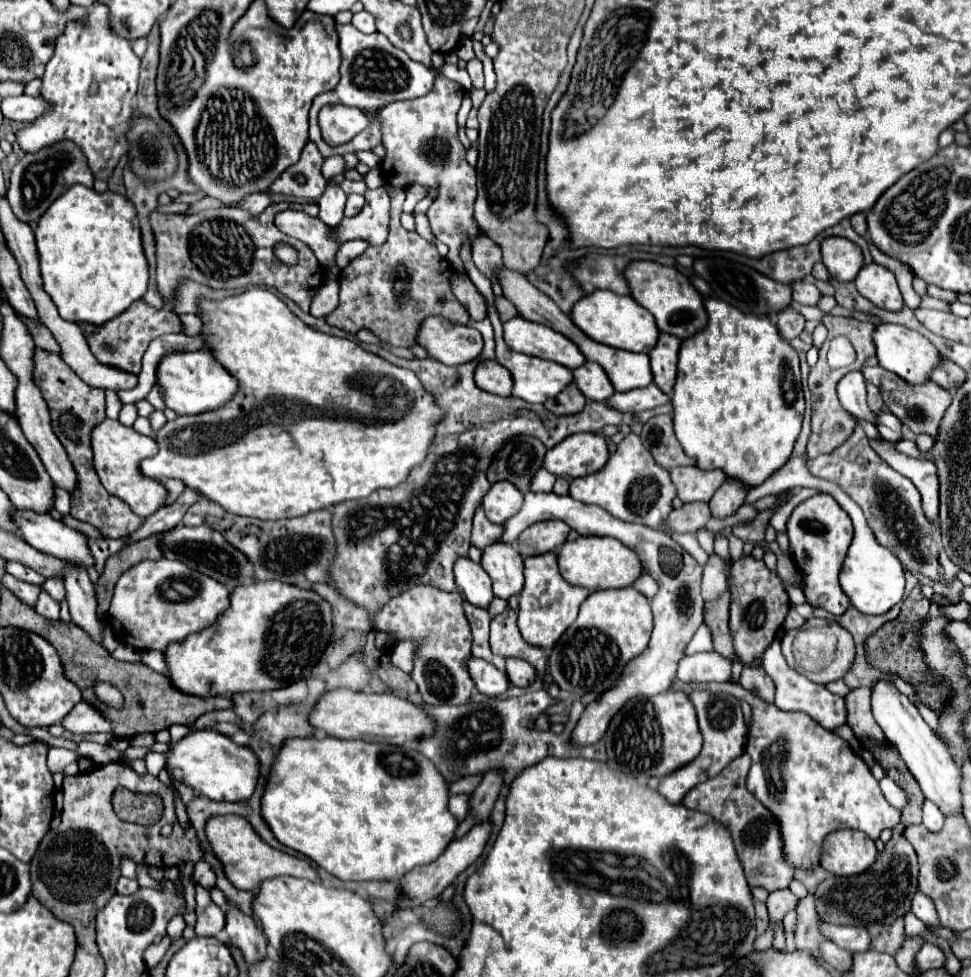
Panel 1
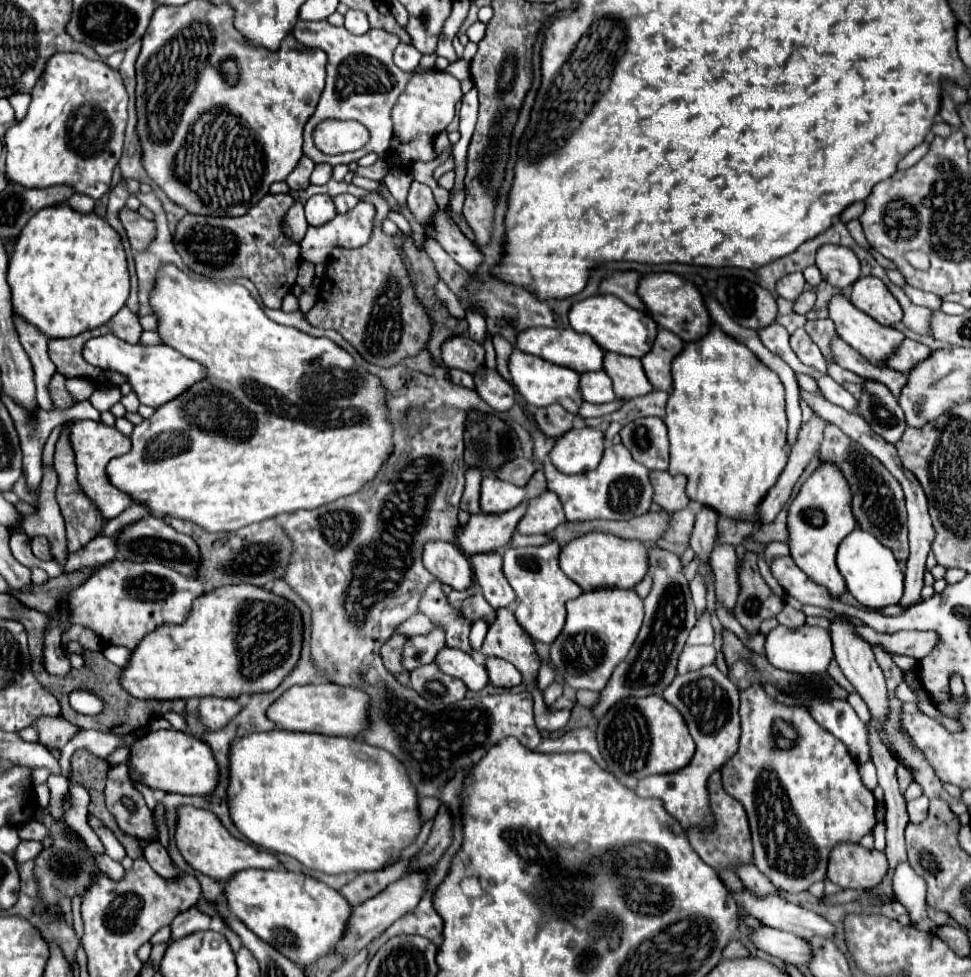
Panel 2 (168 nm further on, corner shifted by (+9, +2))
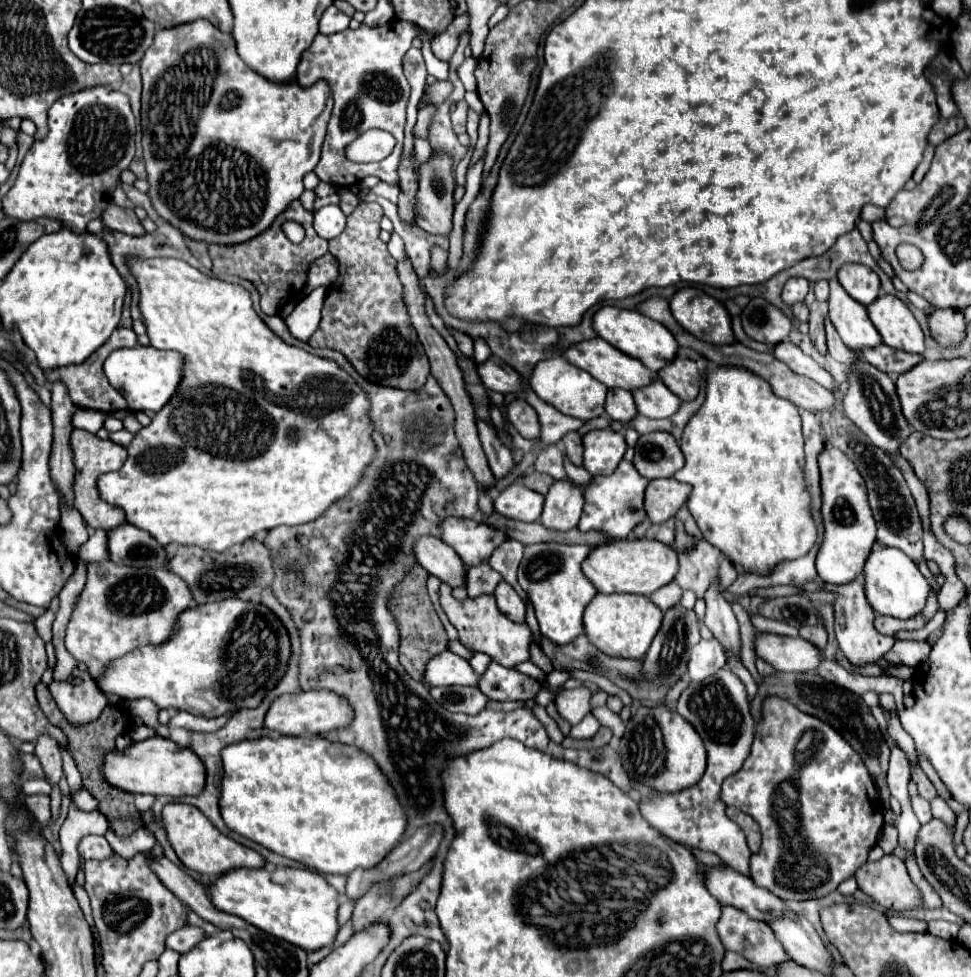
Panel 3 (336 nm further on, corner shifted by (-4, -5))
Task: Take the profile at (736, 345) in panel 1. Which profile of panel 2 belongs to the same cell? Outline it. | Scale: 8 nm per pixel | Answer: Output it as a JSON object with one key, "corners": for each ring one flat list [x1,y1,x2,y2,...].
{"corners":[[712,322,710,330,706,336,702,336,696,342,688,342,684,344,684,350,672,360,672,392,668,396,668,404,666,404,666,418,664,424,668,426,668,438,670,438,670,474,684,474,688,476,688,496,700,504,712,506,714,510,718,510,724,516,732,516,732,518,748,518,758,522,756,518,756,504,764,498,766,490,778,480,780,472,786,466,788,460,788,452,786,452,786,428,788,428,788,420,786,420,786,412,784,412,786,400,784,400,784,384,780,380,780,376,768,368,748,346,740,344,736,338,728,336,716,322]]}

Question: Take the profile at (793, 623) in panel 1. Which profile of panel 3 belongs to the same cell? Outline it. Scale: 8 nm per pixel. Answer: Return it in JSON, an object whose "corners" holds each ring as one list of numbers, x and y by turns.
{"corners":[[805,625,803,629,799,629,799,635,805,639,805,641,809,641,809,643,813,643,817,649,825,649,825,645,827,645,827,633,825,633,825,629,821,627,821,625,817,625,817,627,809,627,809,625]]}

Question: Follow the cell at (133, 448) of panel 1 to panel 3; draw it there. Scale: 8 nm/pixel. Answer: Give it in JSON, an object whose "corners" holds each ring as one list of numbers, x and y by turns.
{"corners":[[75,429,71,433,71,449,73,449,73,463,75,463,75,481,73,481,73,507,81,513,83,521,87,527,91,529,113,529,115,525,123,525,123,513,119,513,119,509,115,509,113,505,105,505,105,501,99,501,99,495,95,493,95,481,99,475,109,473,109,471,117,471,123,467,123,461,127,457,125,447,105,439,97,439,91,433,83,433,81,429]]}

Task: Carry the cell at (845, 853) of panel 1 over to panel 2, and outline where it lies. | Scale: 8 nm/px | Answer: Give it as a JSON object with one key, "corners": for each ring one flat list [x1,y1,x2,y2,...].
{"corners":[[840,842,832,848,828,860,828,880,852,890,866,890,884,878,888,862,884,852,866,850,860,844]]}

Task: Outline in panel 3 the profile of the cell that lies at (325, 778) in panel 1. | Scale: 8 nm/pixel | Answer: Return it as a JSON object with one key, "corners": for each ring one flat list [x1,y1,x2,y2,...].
{"corners":[[259,737,227,745,221,751,223,779,219,809,225,825,245,839,251,839,273,853,303,863,319,873,347,875,357,867,371,869,385,853,395,847,405,833,403,807,395,791,387,785,387,777,379,773,375,761,365,757,361,749,333,743,323,737,285,737,269,741]]}

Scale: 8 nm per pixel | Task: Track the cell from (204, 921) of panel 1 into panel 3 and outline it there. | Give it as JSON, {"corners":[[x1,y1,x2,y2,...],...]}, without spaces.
{"corners":[[185,925,183,929,171,933,167,939,165,939,165,947,167,949,173,949,177,953,187,953,191,951,199,941,203,939,203,931,199,927,191,927,191,925]]}

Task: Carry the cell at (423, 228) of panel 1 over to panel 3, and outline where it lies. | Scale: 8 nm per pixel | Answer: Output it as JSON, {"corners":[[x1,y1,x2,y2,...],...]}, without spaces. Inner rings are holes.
{"corners":[[393,19,385,25,379,25,379,27,369,27,365,23,361,23,361,27,357,31,353,29,345,29,345,31,339,31,339,33,333,33,333,35,317,35,315,41,311,43,311,47,303,53,301,57,301,63,297,67,297,83,301,87,311,87,315,85,317,81,327,81,331,93,333,93,333,99,335,99,335,107,333,107,333,115,331,115,331,121,329,121,329,127,327,127,327,137,325,137,325,143,323,143,323,151,321,151,321,161,317,163,317,167,313,169,315,175,329,183,329,185,339,185,339,187,351,187,355,183,359,183,361,179,369,177,369,175,375,175,379,177,381,181,387,181,387,183,399,183,399,175,397,175,397,167,399,167,399,161,401,161,401,149,403,149,403,127,405,127,405,107,407,107,407,99,409,99,409,83,403,75,403,69,401,69,401,59,405,55,405,51,411,47,411,41,413,37,417,37,423,29,417,27,415,23,411,21,401,21,401,19],[369,129,383,129,383,131,389,131,395,139,397,139,397,145,391,153,391,157,383,159,381,163,371,163,371,165,353,165,353,167,347,167,345,165,345,149,351,141,355,141,355,137,363,131,369,131]]}

